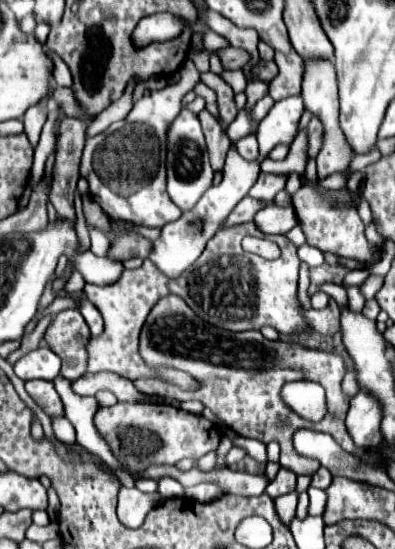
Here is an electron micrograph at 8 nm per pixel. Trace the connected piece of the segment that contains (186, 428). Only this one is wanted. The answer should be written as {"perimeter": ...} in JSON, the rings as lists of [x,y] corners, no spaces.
{"perimeter":[[[117,402],[111,408],[99,408],[95,426],[111,444],[113,454],[131,470],[145,470],[151,464],[177,464],[181,458],[199,460],[219,446],[219,430],[213,422],[167,404]]]}

